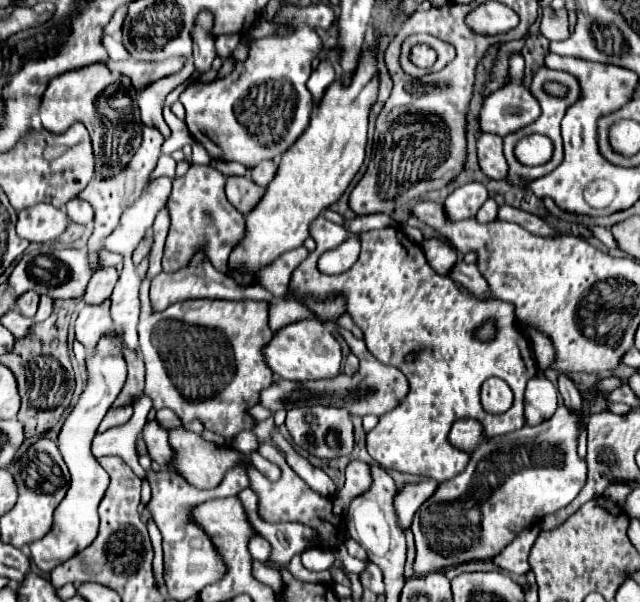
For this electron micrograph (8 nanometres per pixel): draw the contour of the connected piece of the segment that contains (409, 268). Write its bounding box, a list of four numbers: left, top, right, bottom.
[290,215,538,481]

